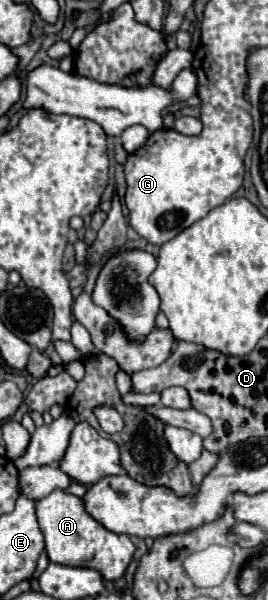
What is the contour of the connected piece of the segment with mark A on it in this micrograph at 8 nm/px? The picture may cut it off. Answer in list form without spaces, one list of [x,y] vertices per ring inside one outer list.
[[[53,490],[49,496],[41,498],[35,504],[35,508],[37,508],[39,528],[45,536],[45,550],[51,562],[63,566],[93,568],[109,582],[115,582],[125,574],[135,554],[133,542],[129,540],[127,534],[109,532],[95,518],[91,518],[83,508],[81,498],[73,494],[65,494],[63,490]]]

